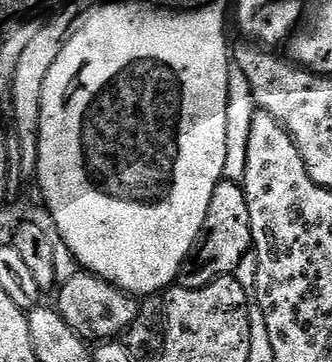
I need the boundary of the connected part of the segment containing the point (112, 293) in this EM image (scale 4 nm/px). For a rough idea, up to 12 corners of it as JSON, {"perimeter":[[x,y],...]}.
{"perimeter":[[77,271],[56,310],[86,341],[119,338],[136,319],[137,296]]}

